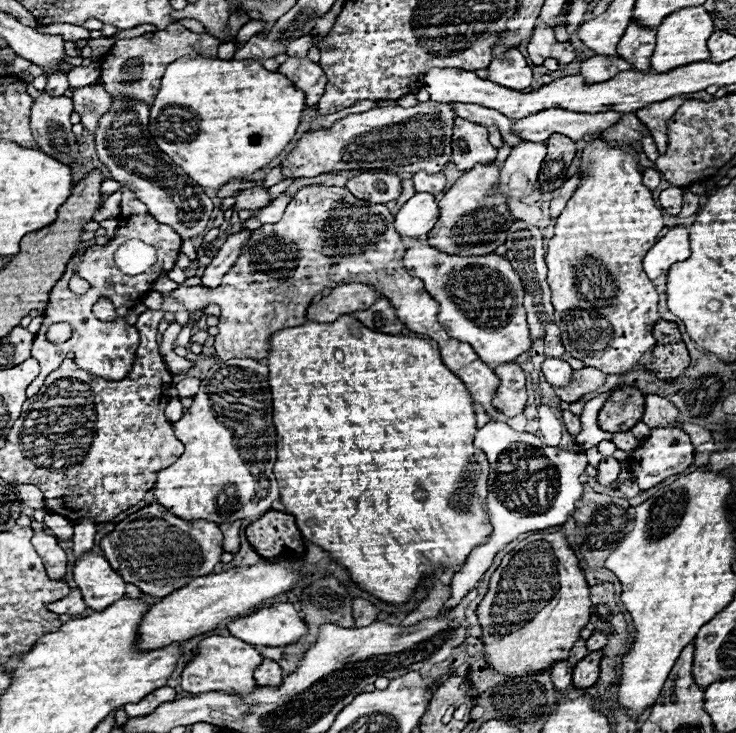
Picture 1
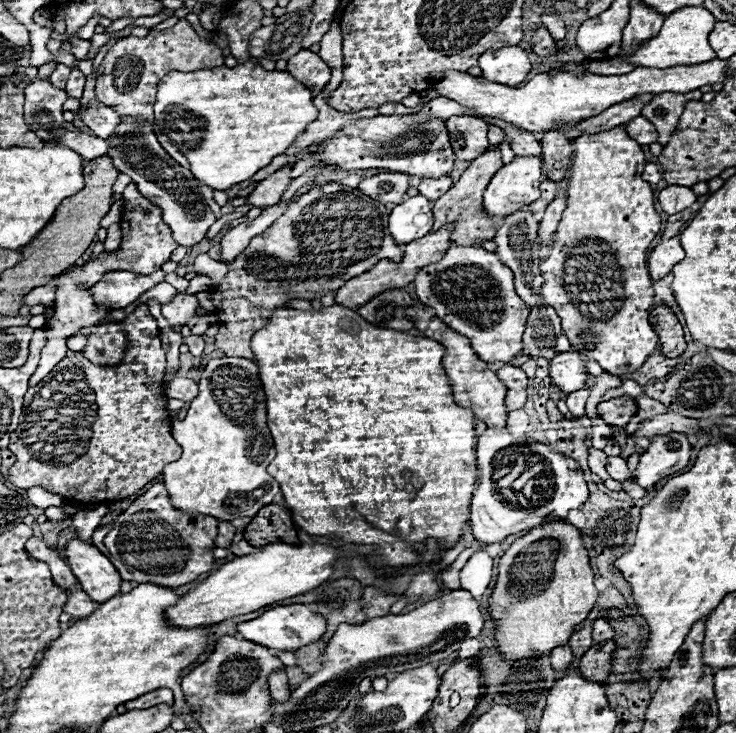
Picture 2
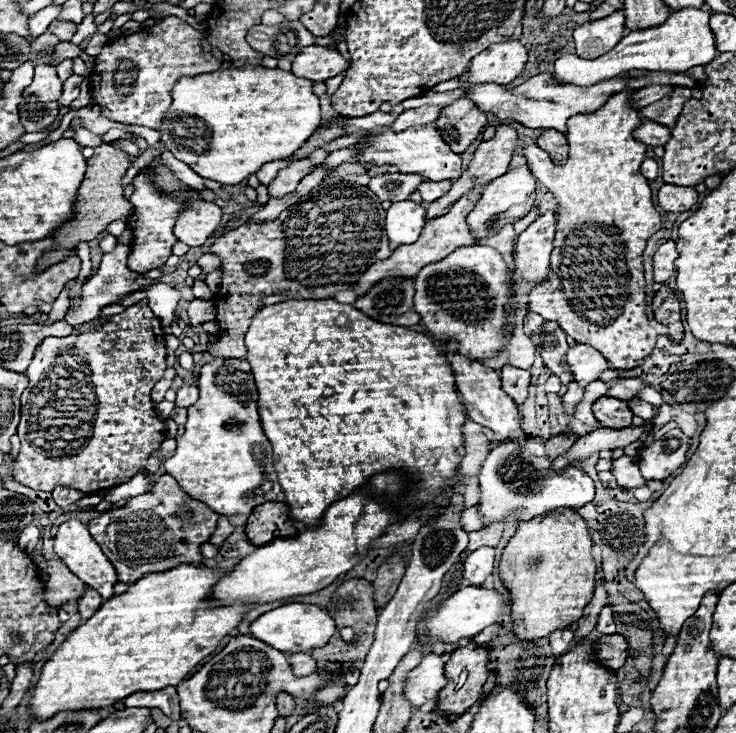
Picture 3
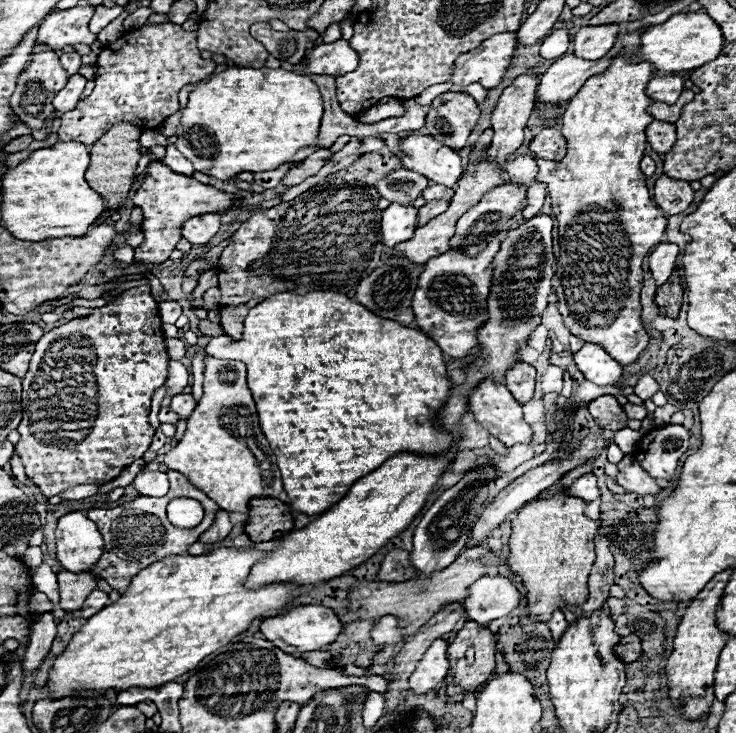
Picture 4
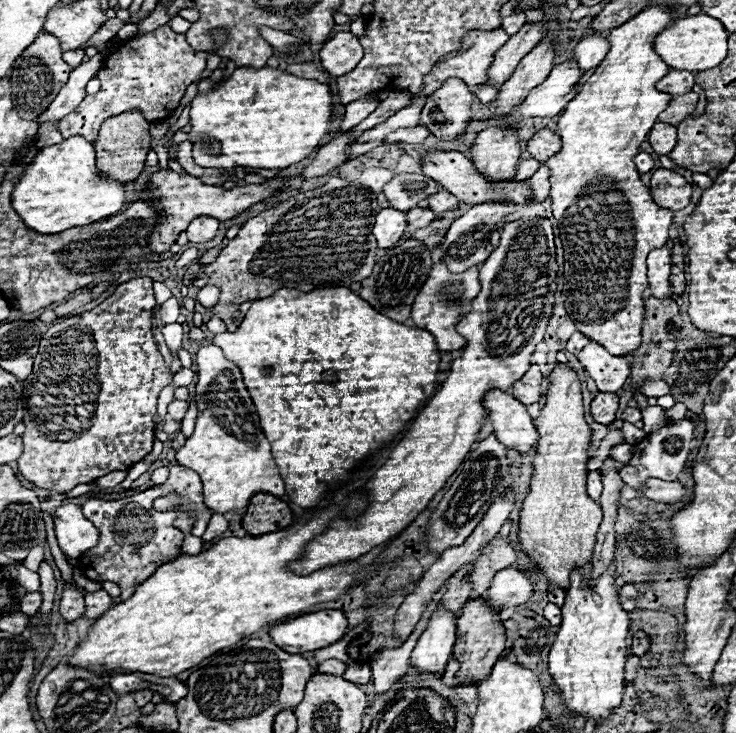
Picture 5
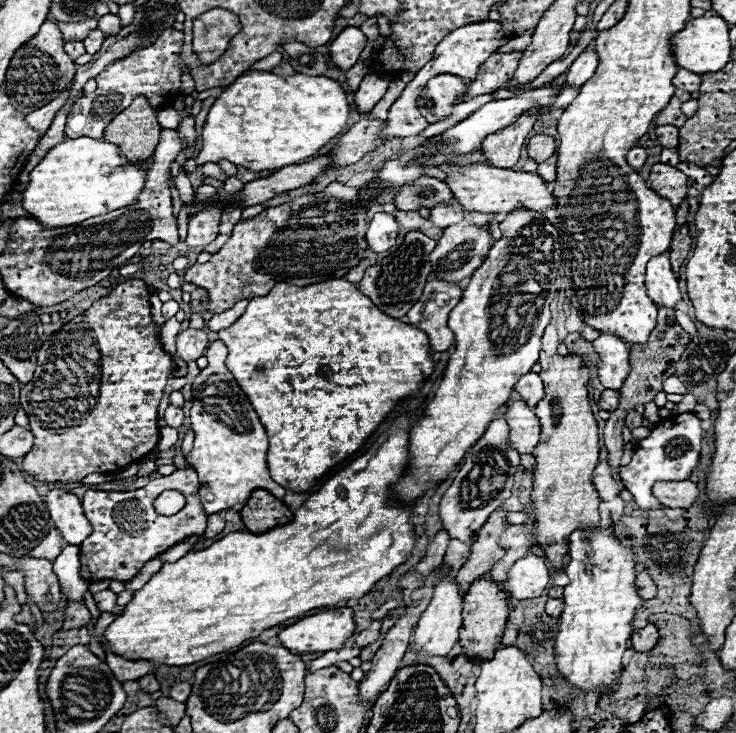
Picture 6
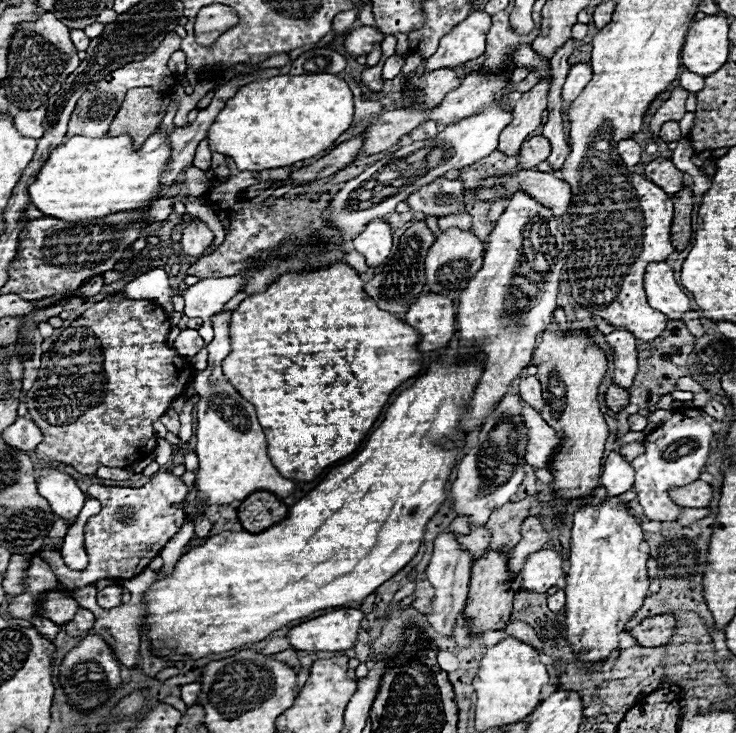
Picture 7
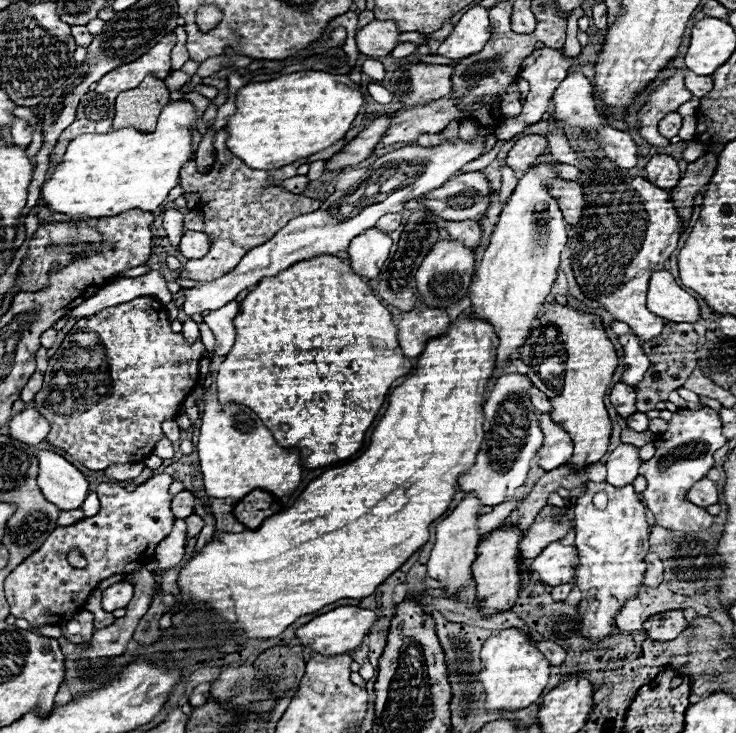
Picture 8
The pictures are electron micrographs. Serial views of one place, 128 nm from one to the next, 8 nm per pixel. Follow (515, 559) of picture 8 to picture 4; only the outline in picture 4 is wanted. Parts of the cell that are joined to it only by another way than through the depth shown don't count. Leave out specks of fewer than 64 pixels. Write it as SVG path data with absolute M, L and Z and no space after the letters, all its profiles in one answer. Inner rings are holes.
M466 620L462 630L458 632L458 636L454 638L454 642L448 646L448 658L450 658L450 676L454 680L454 684L448 684L448 696L452 696L456 702L460 702L464 698L464 692L476 692L486 680L492 678L494 666L496 666L496 642L494 642L494 634L482 626L476 624L474 620ZM472 652L474 654L474 662L468 664L466 654Z

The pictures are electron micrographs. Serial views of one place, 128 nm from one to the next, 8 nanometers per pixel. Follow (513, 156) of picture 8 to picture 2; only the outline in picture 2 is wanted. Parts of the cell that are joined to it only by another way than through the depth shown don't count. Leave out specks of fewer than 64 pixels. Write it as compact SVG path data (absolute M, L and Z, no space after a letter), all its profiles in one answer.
M552 130L552 132L544 132L544 138L540 140L540 144L544 152L544 168L546 168L548 178L554 182L560 182L572 158L570 140L566 140L562 132Z

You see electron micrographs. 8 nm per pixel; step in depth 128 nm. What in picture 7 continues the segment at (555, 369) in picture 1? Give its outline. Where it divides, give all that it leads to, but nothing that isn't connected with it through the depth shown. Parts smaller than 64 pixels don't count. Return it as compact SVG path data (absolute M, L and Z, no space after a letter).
M614 330L606 336L606 342L614 350L614 384L630 388L638 370L636 338L626 330Z

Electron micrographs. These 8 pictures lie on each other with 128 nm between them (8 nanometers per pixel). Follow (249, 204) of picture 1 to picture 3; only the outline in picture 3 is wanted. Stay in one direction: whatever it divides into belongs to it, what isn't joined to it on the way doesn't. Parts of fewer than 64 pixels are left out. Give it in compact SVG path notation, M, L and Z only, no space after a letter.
M298 160L296 164L290 164L288 168L280 170L276 180L272 180L272 184L268 184L268 194L272 198L280 198L284 194L290 194L296 190L298 182L314 170L314 164L310 160Z

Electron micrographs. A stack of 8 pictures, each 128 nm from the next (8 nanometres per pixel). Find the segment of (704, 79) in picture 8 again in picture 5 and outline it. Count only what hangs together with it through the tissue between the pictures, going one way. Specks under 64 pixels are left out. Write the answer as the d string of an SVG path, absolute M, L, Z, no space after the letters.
M670 70L668 76L664 76L664 80L660 80L656 84L656 88L660 88L660 92L668 92L672 96L690 92L694 86L694 74L688 70Z

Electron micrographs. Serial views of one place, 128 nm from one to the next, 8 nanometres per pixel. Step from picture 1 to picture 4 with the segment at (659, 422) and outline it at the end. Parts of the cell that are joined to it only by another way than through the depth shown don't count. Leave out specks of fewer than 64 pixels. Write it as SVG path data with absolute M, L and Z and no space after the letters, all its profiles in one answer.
M624 404L624 412L626 412L626 416L628 416L628 420L644 420L646 418L646 408L642 408L642 406L636 406L636 404Z

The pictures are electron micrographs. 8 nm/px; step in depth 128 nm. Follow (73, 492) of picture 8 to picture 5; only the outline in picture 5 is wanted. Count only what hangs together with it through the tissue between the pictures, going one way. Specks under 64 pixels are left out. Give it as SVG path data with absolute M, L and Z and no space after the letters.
M62 504L54 514L54 528L58 544L66 554L66 560L76 562L88 548L96 546L98 528L84 518L82 508L76 504Z

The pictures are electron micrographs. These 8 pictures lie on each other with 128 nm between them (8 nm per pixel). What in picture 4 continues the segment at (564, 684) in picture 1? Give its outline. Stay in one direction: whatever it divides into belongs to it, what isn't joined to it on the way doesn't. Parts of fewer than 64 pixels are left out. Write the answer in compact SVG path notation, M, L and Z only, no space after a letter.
M556 610L552 614L552 618L548 620L548 628L552 632L552 638L560 640L560 636L564 634L564 628L568 628L568 622L566 622L566 618L564 618L564 614L560 610Z

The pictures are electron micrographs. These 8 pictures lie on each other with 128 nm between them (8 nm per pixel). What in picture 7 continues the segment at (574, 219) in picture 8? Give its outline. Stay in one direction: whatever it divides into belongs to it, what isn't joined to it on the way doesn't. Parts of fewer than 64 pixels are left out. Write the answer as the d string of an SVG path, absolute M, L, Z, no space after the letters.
M516 170L502 178L488 178L478 186L476 198L478 200L490 200L496 194L498 196L510 196L514 190L524 190L532 198L540 200L544 206L552 208L556 216L564 216L570 208L572 190L570 184L538 170Z

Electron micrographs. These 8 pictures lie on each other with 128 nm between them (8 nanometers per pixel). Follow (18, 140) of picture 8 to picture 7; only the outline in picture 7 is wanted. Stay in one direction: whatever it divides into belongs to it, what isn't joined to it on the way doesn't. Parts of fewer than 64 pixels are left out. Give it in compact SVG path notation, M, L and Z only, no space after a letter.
M40 106L36 110L20 110L14 116L14 126L22 136L40 138L44 134L44 128L42 128L44 114L46 114L46 106Z

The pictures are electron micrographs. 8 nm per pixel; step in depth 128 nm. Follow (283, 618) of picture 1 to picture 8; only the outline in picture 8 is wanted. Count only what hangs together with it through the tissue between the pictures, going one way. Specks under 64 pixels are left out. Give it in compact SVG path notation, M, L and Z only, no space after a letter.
M338 606L338 608L322 614L322 616L316 616L308 624L304 624L302 628L298 628L296 636L300 638L300 642L304 646L310 646L318 654L340 656L340 654L356 650L362 644L364 636L368 634L368 630L374 622L376 622L376 614L372 610L366 610L360 606Z

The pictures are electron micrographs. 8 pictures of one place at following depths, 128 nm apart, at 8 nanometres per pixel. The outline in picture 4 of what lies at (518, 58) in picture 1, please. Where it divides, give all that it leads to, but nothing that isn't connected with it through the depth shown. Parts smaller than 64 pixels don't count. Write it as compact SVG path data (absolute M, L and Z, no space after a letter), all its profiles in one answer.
M502 32L484 40L478 48L460 54L452 68L450 82L468 86L480 82L484 88L494 88L504 78L516 50L516 34Z

